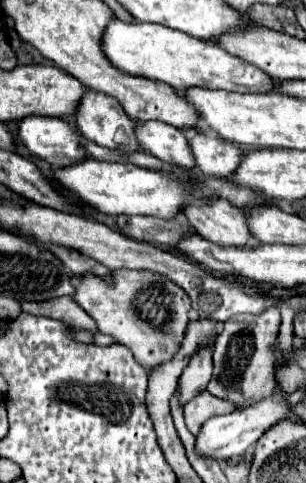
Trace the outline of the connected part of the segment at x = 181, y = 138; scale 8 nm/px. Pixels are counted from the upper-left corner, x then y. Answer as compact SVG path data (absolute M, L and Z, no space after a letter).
M152 120L138 124L136 136L140 146L162 162L176 162L176 166L192 166L196 168L196 160L192 158L192 150L188 150L188 138L182 130Z

